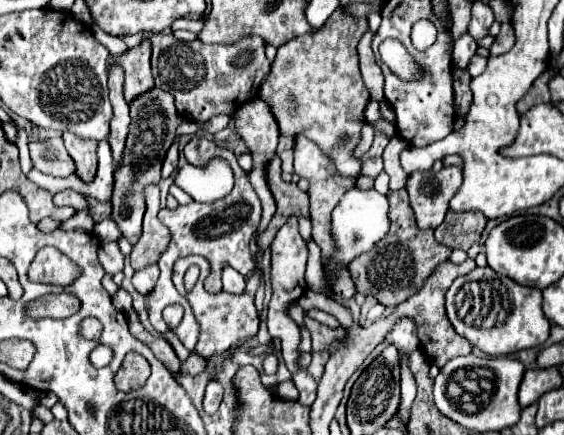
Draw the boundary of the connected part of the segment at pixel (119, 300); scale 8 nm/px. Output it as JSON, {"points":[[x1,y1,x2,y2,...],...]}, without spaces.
{"points":[[122,288,112,296,112,303,117,308,117,310,127,313,132,308,132,298,131,296]]}

